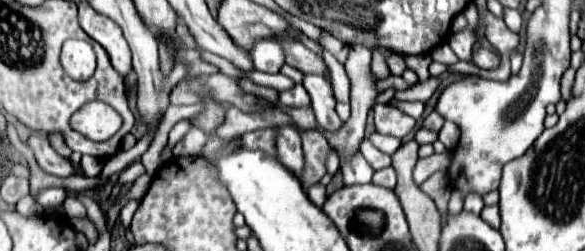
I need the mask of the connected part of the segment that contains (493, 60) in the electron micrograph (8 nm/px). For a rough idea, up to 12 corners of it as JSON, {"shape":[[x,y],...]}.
{"shape":[[479,47],[473,51],[473,63],[481,69],[499,65],[493,49]]}

